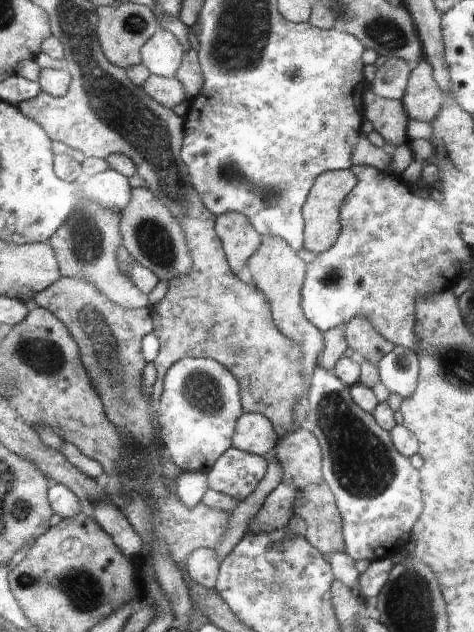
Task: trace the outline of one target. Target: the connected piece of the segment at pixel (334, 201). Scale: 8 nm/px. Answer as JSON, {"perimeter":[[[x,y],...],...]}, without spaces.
{"perimeter":[[[338,168],[334,171],[326,171],[316,177],[303,206],[305,222],[303,248],[319,255],[333,246],[341,231],[341,204],[348,196],[348,192],[352,192],[354,186],[356,186],[356,176],[354,176],[352,169]]]}

